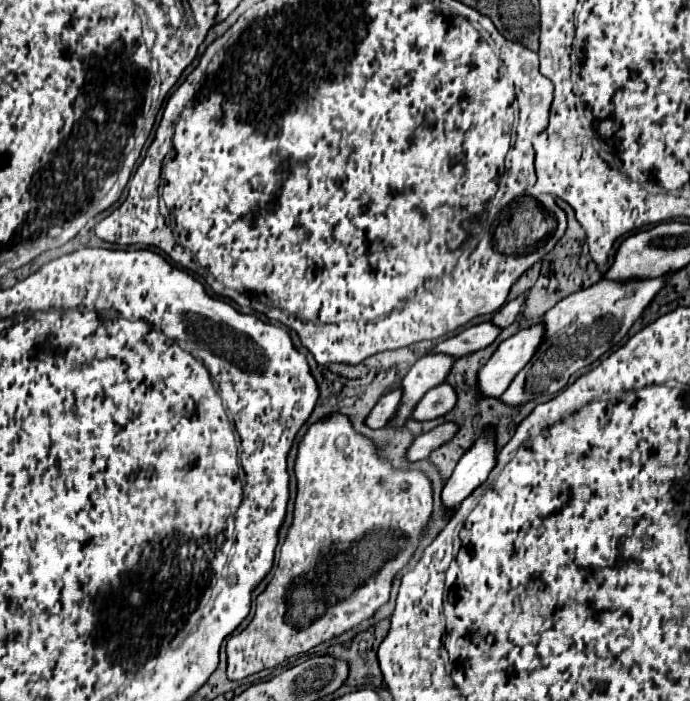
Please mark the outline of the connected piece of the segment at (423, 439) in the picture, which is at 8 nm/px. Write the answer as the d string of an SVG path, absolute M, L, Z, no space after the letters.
M443 422L439 426L435 426L433 430L421 434L415 438L413 446L409 448L409 460L415 462L415 460L421 460L421 458L427 458L435 448L439 448L441 444L445 444L447 440L455 438L455 434L459 432L459 424L457 422Z

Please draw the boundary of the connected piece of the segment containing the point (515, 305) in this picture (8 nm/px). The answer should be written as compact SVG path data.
M517 296L515 300L509 300L503 308L499 308L493 316L493 324L501 326L501 328L507 328L509 324L513 324L517 320L517 316L523 312L525 308L525 298L527 296Z

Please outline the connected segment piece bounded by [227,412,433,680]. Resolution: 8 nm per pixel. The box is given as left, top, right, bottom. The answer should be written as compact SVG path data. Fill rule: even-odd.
M337 412L327 414L307 428L299 442L295 476L297 498L293 524L281 546L278 566L269 586L257 596L257 610L249 626L227 640L229 680L241 680L259 670L273 668L373 618L387 604L395 574L411 560L431 522L433 488L427 474L421 470L403 472L393 468L391 460L381 456L381 448L353 428L349 416Z

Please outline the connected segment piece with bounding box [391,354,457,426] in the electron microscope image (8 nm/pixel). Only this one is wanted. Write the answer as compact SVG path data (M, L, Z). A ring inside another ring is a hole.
M427 354L421 360L417 360L401 382L403 402L391 424L401 426L411 416L421 396L433 386L443 384L447 380L447 372L451 372L451 364L455 364L455 360L457 360L455 356L447 356L447 354Z

